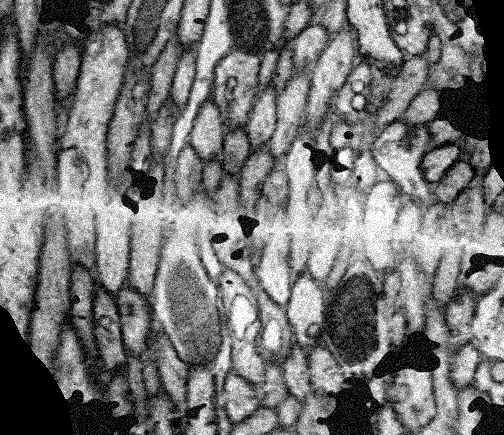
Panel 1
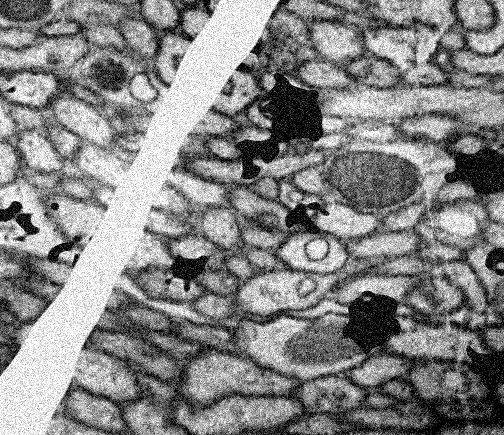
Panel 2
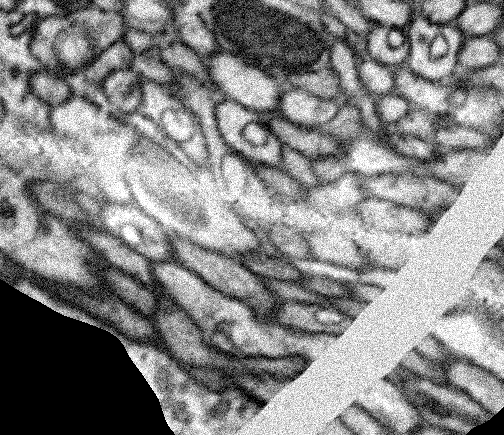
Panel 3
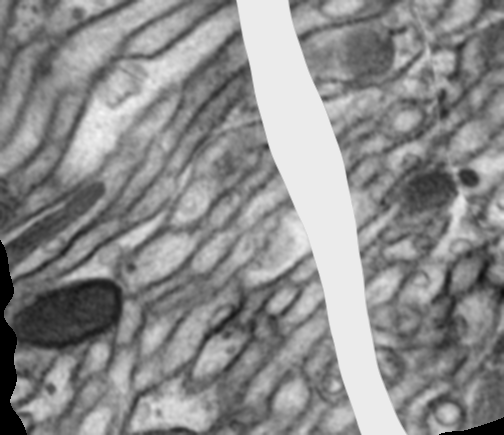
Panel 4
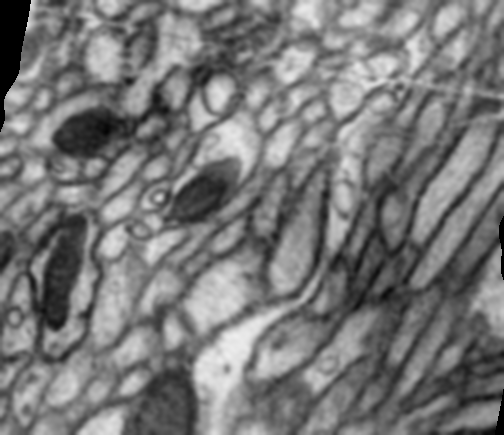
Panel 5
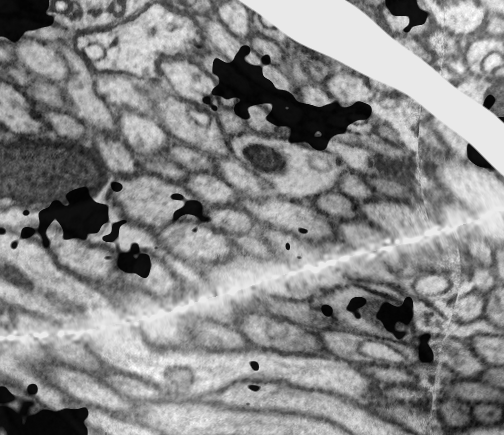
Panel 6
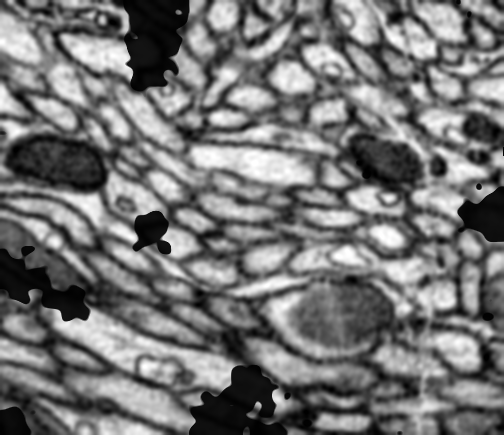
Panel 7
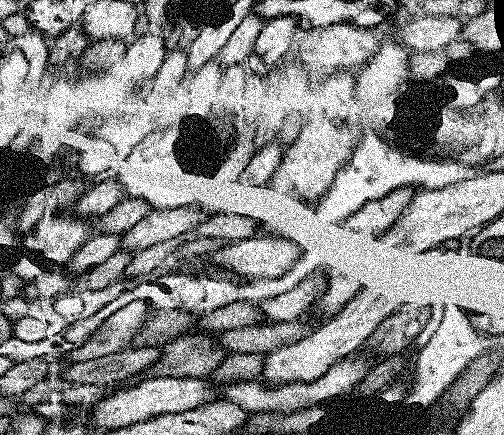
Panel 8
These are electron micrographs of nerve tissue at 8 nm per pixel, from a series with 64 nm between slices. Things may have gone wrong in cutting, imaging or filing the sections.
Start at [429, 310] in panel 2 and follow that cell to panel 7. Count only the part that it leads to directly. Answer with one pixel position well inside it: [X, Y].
[443, 293]

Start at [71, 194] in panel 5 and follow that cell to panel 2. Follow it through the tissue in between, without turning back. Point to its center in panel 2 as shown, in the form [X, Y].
[158, 10]

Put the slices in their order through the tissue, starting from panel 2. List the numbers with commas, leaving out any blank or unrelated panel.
2, 3, 1, 7, 4, 6, 8, 5

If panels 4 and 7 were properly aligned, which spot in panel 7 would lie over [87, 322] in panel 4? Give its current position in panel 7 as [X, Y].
[72, 153]

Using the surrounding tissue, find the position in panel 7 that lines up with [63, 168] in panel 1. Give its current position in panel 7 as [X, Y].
[153, 377]

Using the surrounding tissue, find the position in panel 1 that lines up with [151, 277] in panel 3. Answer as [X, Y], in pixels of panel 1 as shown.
[102, 277]

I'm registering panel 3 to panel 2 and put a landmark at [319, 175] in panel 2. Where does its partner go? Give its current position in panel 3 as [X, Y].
[325, 73]

